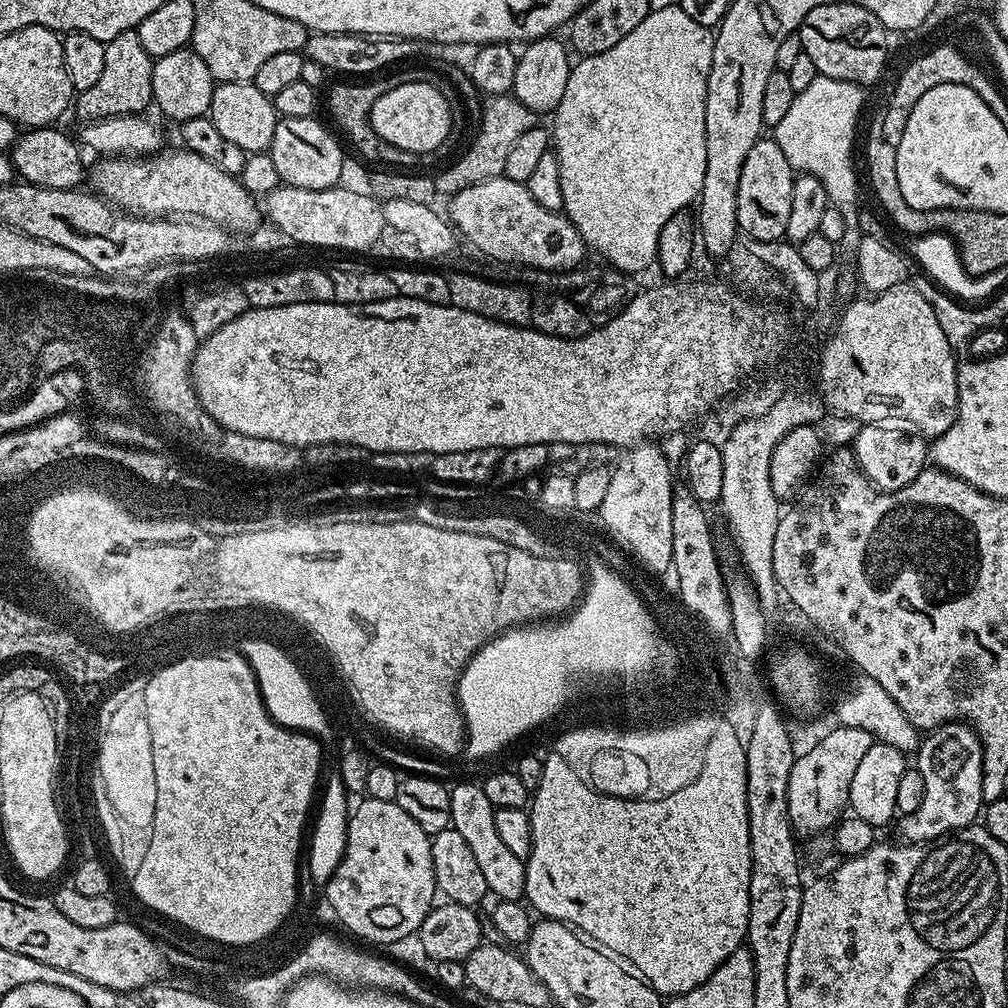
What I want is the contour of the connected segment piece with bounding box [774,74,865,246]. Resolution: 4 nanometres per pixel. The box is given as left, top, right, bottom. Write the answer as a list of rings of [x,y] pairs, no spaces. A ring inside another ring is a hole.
[[[817,74],[814,82],[796,94],[790,111],[782,118],[782,122],[774,125],[774,139],[778,150],[786,154],[786,162],[797,173],[816,176],[822,186],[826,186],[828,203],[842,214],[846,222],[843,243],[855,245],[861,239],[860,212],[856,209],[856,168],[852,165],[852,139],[856,136],[856,119],[860,116],[860,107],[864,104],[865,89],[854,82],[846,82],[838,78],[830,78]]]

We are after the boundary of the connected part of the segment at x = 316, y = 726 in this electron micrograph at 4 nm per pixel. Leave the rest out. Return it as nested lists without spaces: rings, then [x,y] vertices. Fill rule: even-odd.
[[[248,642],[248,644],[244,644],[244,656],[251,666],[257,682],[259,682],[264,705],[277,724],[282,725],[284,728],[291,728],[293,731],[311,734],[324,744],[335,737],[335,729],[324,722],[324,716],[320,714],[318,706],[314,704],[304,680],[298,676],[294,666],[278,650],[274,650],[268,644]]]

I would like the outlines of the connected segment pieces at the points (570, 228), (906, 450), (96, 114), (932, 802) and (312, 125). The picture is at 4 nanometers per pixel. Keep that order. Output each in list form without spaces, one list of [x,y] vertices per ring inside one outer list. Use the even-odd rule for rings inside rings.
[[[495,176],[486,182],[466,186],[466,190],[451,197],[449,204],[452,205],[447,215],[452,227],[482,255],[489,256],[489,261],[505,266],[525,264],[528,268],[545,268],[552,273],[571,270],[585,263],[586,245],[576,227],[563,212],[538,206],[527,184],[519,184],[505,176]]]
[[[896,422],[863,425],[861,432],[853,440],[850,447],[856,454],[856,463],[860,465],[860,471],[882,492],[893,492],[910,482],[914,482],[914,478],[918,478],[920,471],[929,463],[929,441],[921,433],[917,432],[915,428],[901,426]]]
[[[136,31],[123,32],[104,45],[106,63],[102,65],[102,74],[98,82],[89,89],[81,91],[74,100],[74,112],[81,116],[81,121],[91,122],[115,116],[135,116],[145,111],[152,99],[152,65],[154,57],[146,54],[142,41]]]
[[[959,723],[944,724],[940,728],[931,729],[921,739],[914,759],[915,768],[922,774],[922,782],[926,782],[926,795],[922,798],[922,806],[918,806],[914,814],[899,817],[901,841],[909,844],[927,844],[939,840],[941,836],[949,836],[959,828],[969,828],[981,819],[986,803],[982,794],[982,746],[973,728]]]
[[[316,118],[277,119],[270,151],[284,184],[293,184],[296,188],[306,190],[322,190],[337,187],[341,183],[344,152],[339,142],[318,121]]]

